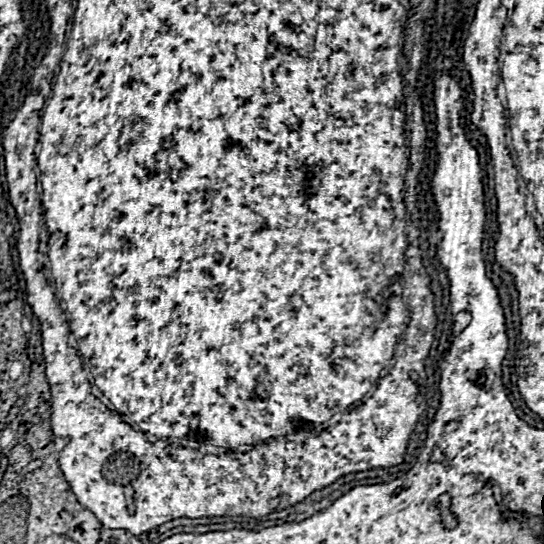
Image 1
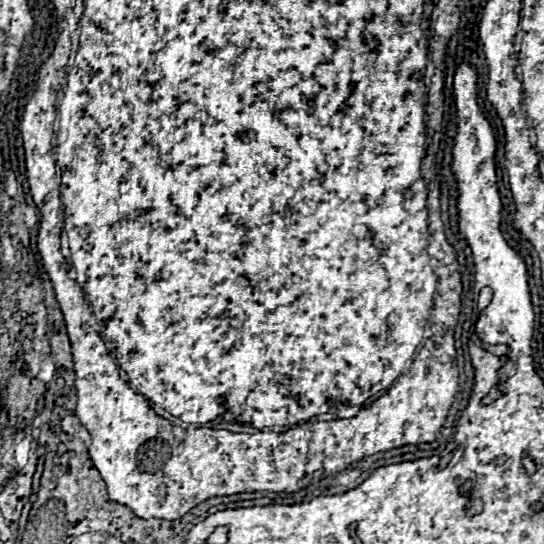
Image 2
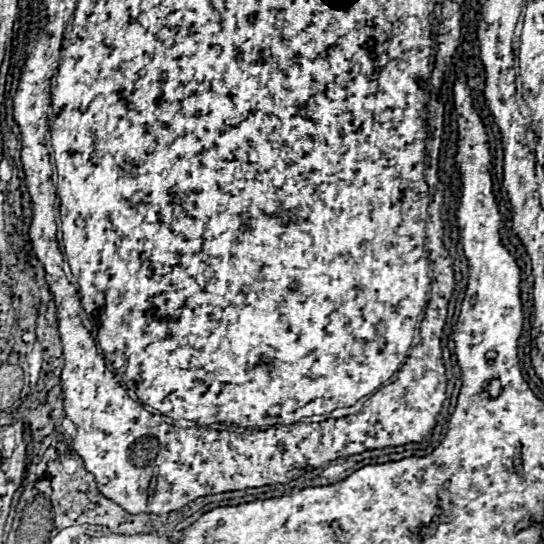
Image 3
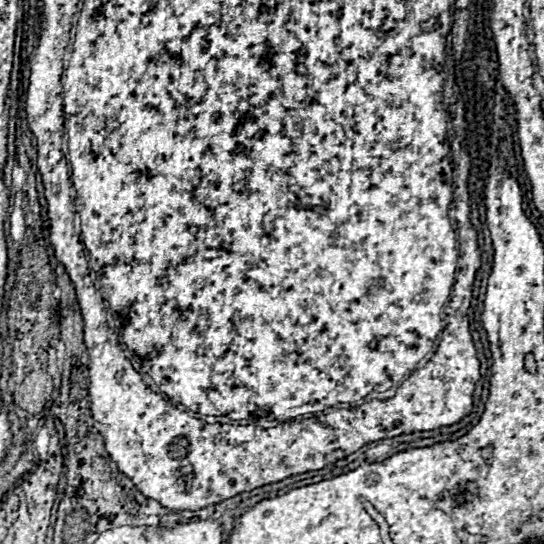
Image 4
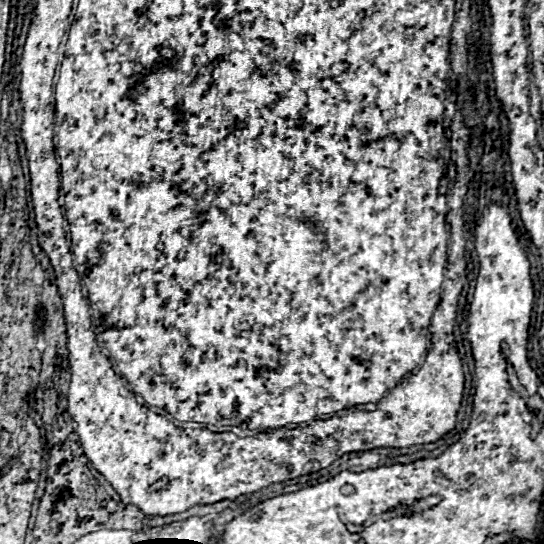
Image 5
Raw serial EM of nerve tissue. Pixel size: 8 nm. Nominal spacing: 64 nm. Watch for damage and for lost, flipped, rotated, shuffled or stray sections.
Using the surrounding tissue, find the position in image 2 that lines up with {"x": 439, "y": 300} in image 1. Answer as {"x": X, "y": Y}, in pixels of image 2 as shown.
{"x": 461, "y": 274}

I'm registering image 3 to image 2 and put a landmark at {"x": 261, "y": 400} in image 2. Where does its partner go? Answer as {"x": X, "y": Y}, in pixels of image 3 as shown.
{"x": 249, "y": 399}

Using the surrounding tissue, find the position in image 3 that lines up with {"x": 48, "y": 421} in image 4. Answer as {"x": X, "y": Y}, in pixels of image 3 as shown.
{"x": 16, "y": 415}

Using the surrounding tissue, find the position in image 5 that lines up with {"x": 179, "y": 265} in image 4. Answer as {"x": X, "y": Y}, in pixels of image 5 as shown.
{"x": 165, "y": 271}

